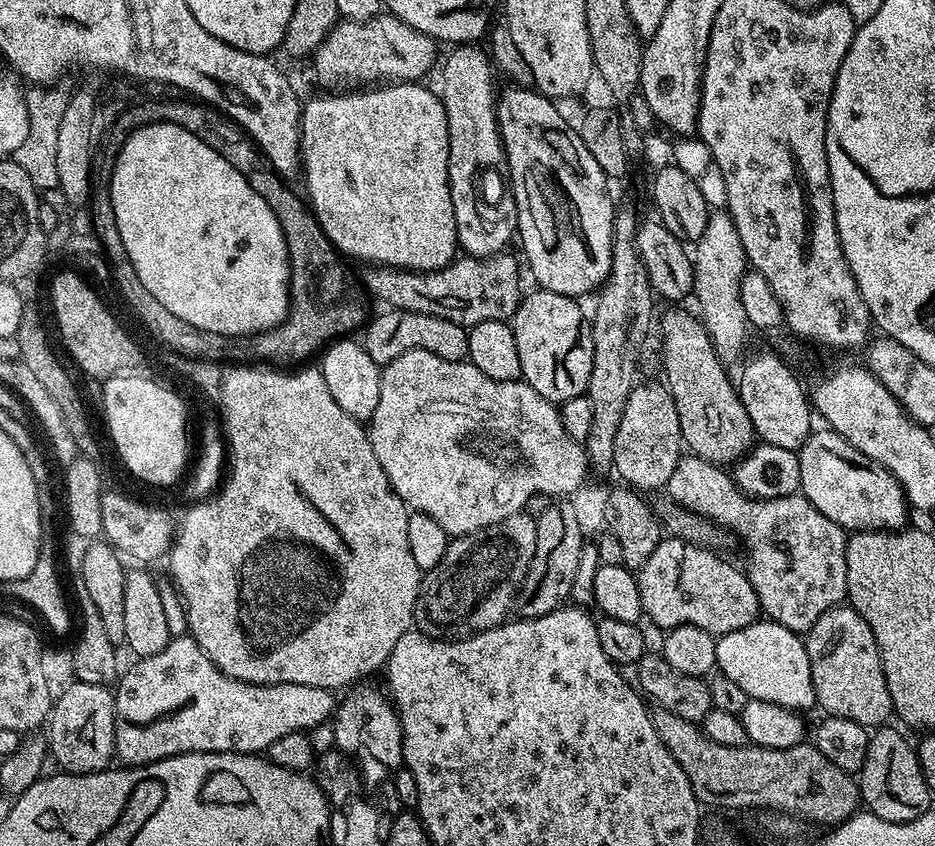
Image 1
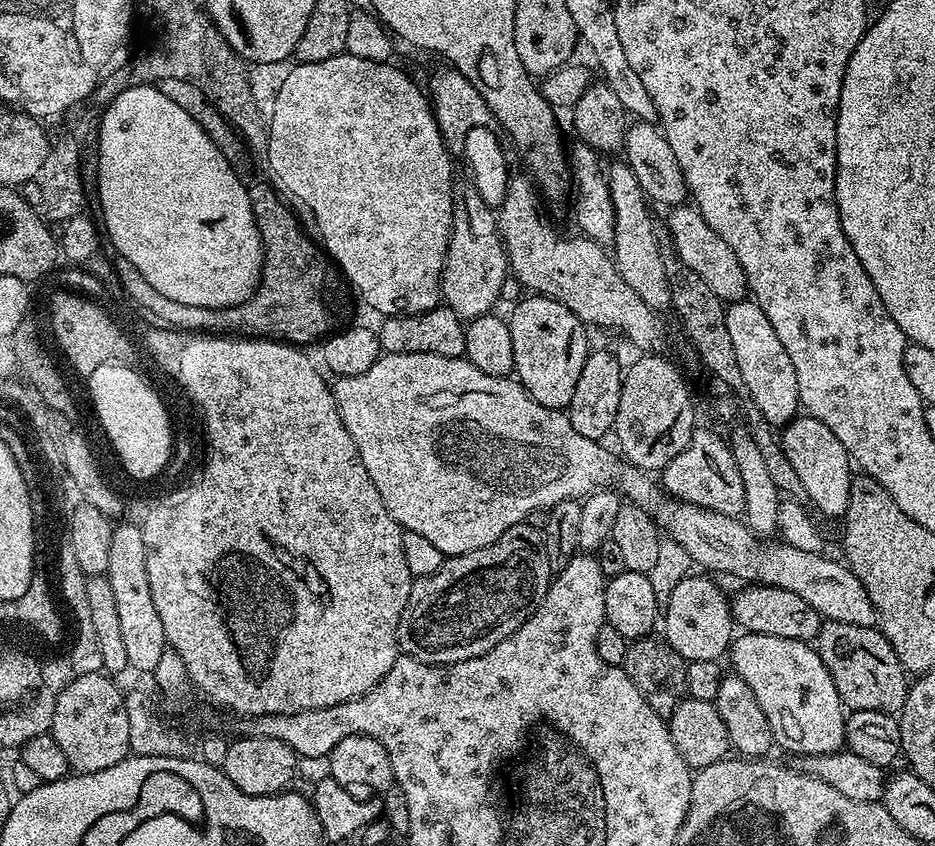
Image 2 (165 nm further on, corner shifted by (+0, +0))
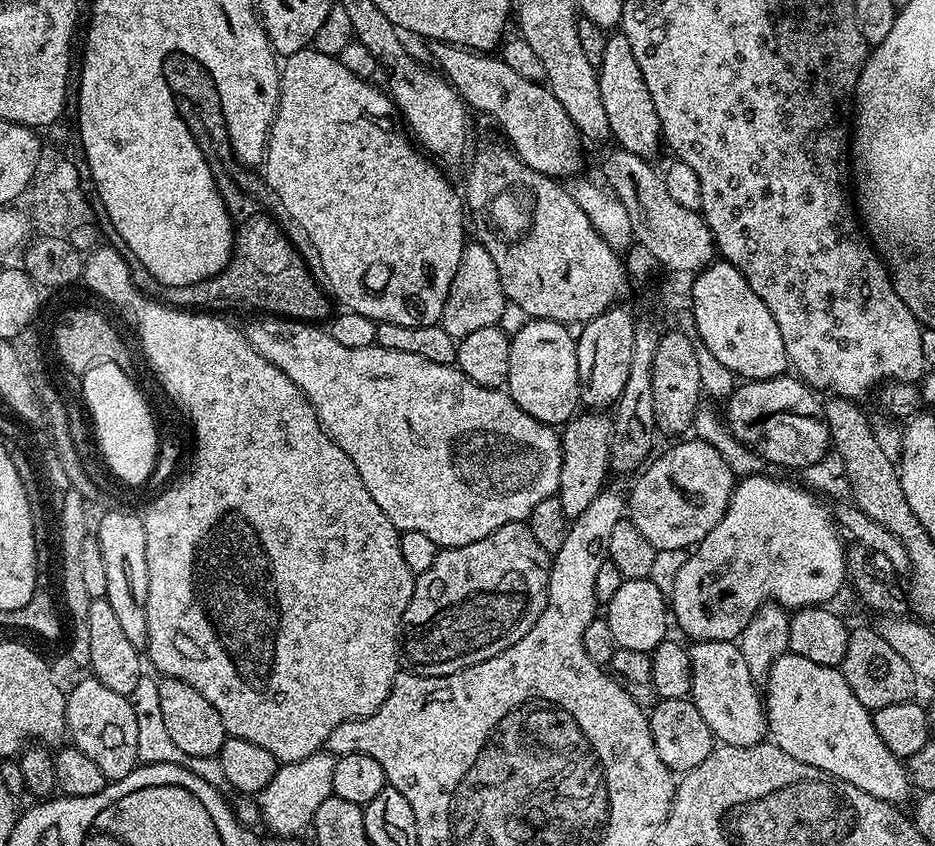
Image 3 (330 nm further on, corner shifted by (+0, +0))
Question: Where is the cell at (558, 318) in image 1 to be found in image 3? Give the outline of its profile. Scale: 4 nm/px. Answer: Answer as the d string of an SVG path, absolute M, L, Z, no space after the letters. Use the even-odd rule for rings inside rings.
M529 319L510 336L510 374L506 391L530 418L538 418L543 424L563 426L581 407L576 336L568 332L571 332L569 325Z

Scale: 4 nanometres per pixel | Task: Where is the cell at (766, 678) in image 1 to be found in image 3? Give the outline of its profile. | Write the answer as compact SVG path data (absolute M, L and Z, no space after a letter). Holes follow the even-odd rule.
M785 652L770 666L766 677L766 711L768 713L768 736L771 743L777 744L790 758L798 758L798 762L806 762L806 766L814 766L834 778L842 778L850 782L850 786L858 786L858 790L866 790L866 794L875 800L887 800L896 806L902 805L910 793L910 777L901 757L896 756L884 742L878 738L878 730L874 730L872 712L854 698L854 690L846 682L840 668L827 668L818 662L810 662L810 658L802 658L793 652Z

